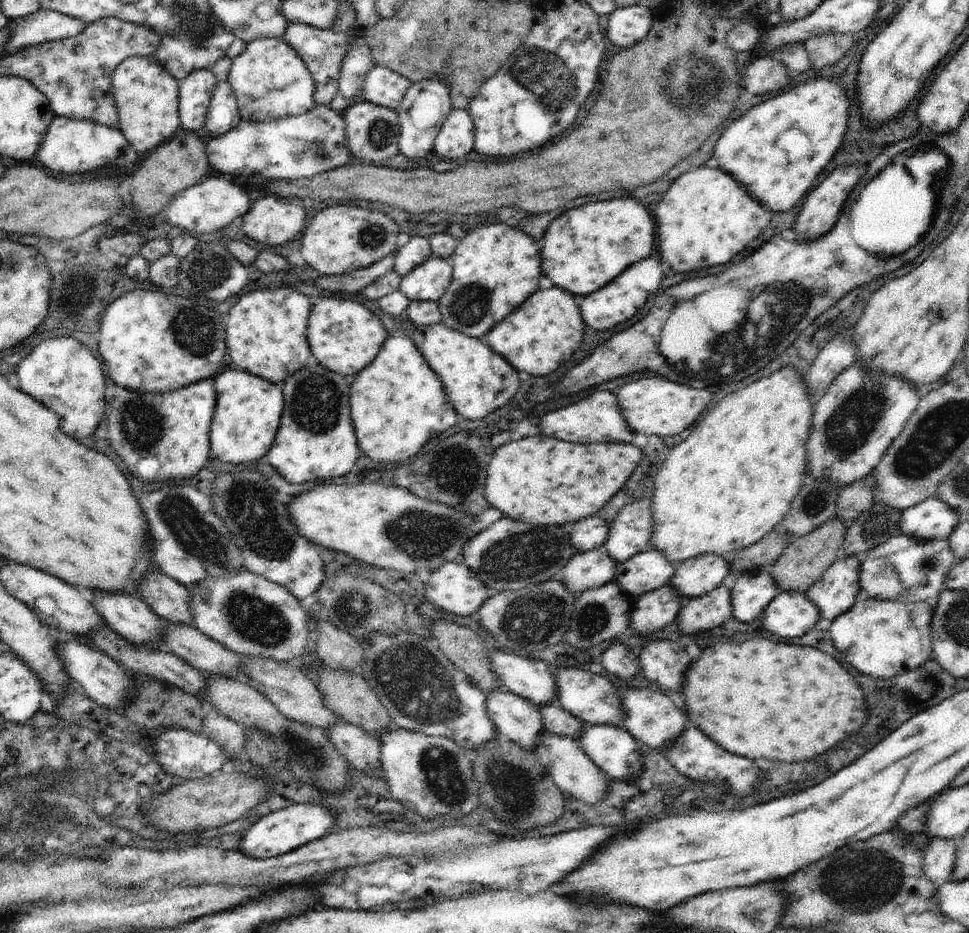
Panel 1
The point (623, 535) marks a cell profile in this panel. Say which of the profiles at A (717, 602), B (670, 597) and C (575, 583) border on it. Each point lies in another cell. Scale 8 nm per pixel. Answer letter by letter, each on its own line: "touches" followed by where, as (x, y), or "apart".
A: apart
B: apart
C: touches (608, 555)

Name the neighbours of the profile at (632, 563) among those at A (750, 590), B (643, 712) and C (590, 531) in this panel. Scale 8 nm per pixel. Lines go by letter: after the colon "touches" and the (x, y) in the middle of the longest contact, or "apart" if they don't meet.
A: apart
B: apart
C: apart

